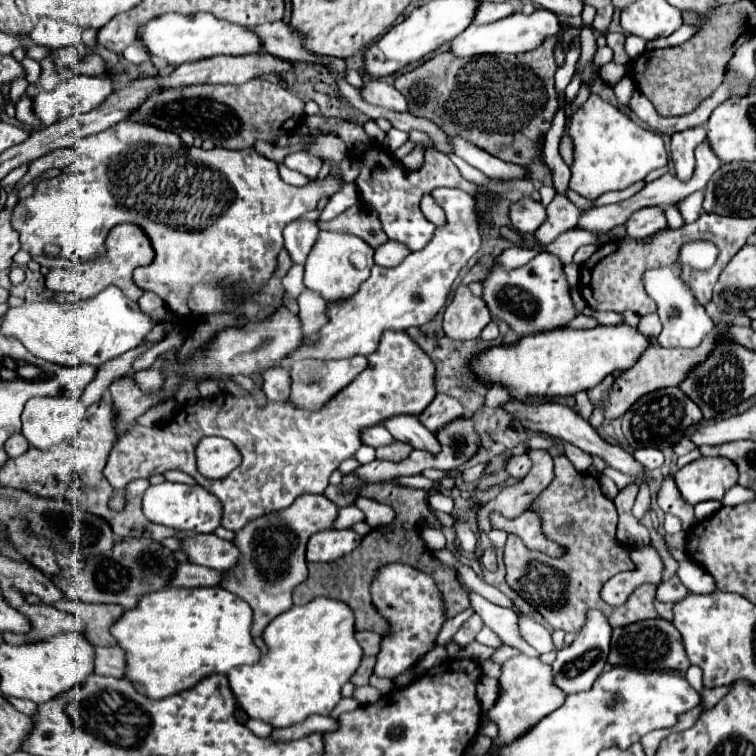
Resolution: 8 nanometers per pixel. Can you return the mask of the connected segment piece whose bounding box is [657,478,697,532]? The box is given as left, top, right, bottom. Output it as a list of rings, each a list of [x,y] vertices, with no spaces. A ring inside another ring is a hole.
[[[667,478],[667,480],[663,482],[663,486],[661,486],[661,490],[659,490],[659,496],[657,496],[657,502],[659,502],[659,508],[661,508],[663,512],[673,514],[673,516],[677,516],[677,518],[681,520],[685,532],[691,528],[691,524],[695,524],[697,518],[695,518],[695,514],[693,514],[693,506],[687,504],[687,502],[681,498],[681,494],[679,494],[673,478]]]

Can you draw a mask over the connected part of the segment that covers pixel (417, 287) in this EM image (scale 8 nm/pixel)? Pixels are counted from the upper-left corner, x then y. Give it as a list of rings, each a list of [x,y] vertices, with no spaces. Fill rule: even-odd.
[[[439,188],[433,192],[433,198],[439,206],[443,206],[447,214],[445,228],[437,228],[431,242],[423,250],[411,252],[399,266],[373,266],[371,276],[359,286],[359,290],[351,298],[329,302],[329,322],[319,330],[317,342],[301,342],[299,348],[283,360],[285,366],[307,358],[331,360],[349,358],[355,354],[367,356],[377,350],[383,332],[405,332],[411,326],[423,326],[443,308],[459,270],[479,250],[481,236],[477,228],[479,220],[475,218],[475,198],[471,198],[459,188]],[[413,294],[419,294],[421,300],[415,302]]]

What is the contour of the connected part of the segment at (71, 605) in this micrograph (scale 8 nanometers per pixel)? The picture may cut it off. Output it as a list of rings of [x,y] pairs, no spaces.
[[[75,600],[57,602],[55,608],[73,614],[85,624],[85,638],[91,640],[95,646],[115,646],[117,640],[111,636],[109,628],[121,618],[125,612],[123,606],[117,604],[85,604]]]

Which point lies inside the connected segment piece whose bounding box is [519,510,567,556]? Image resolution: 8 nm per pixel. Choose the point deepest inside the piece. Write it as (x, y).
(530, 531)

